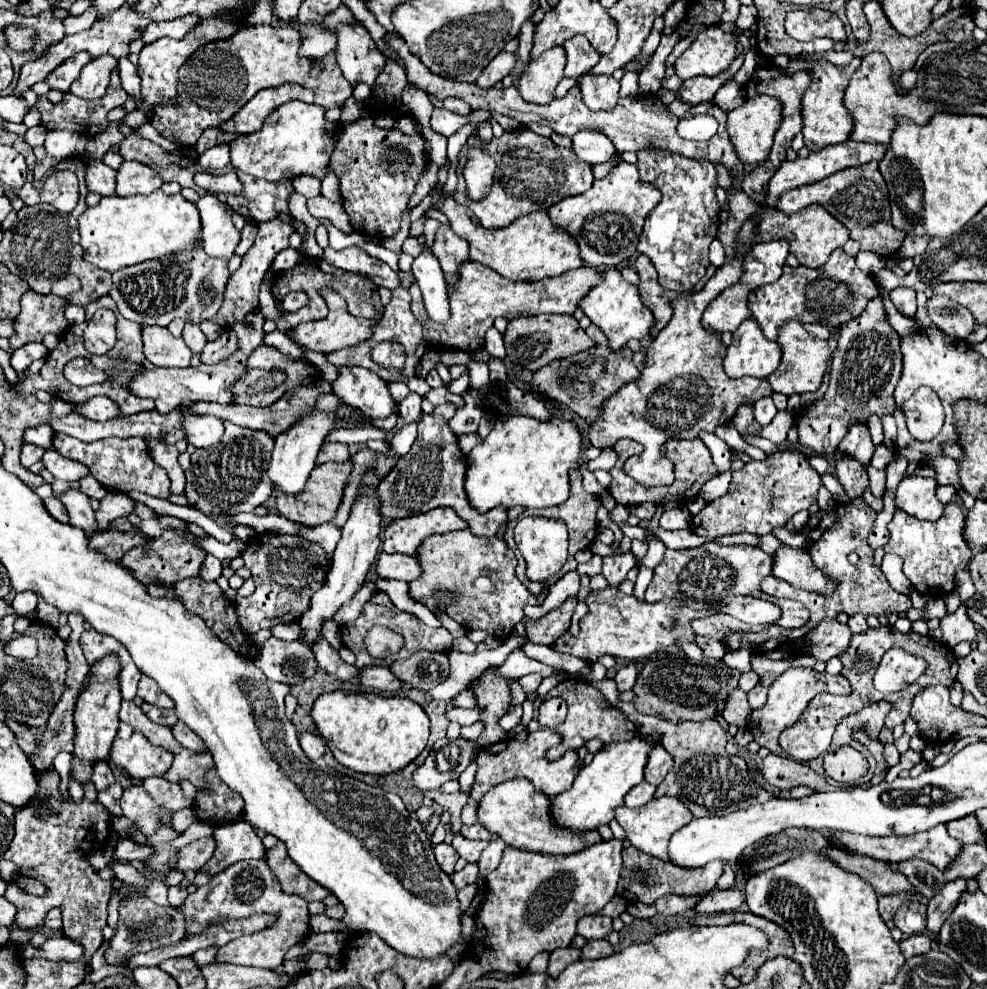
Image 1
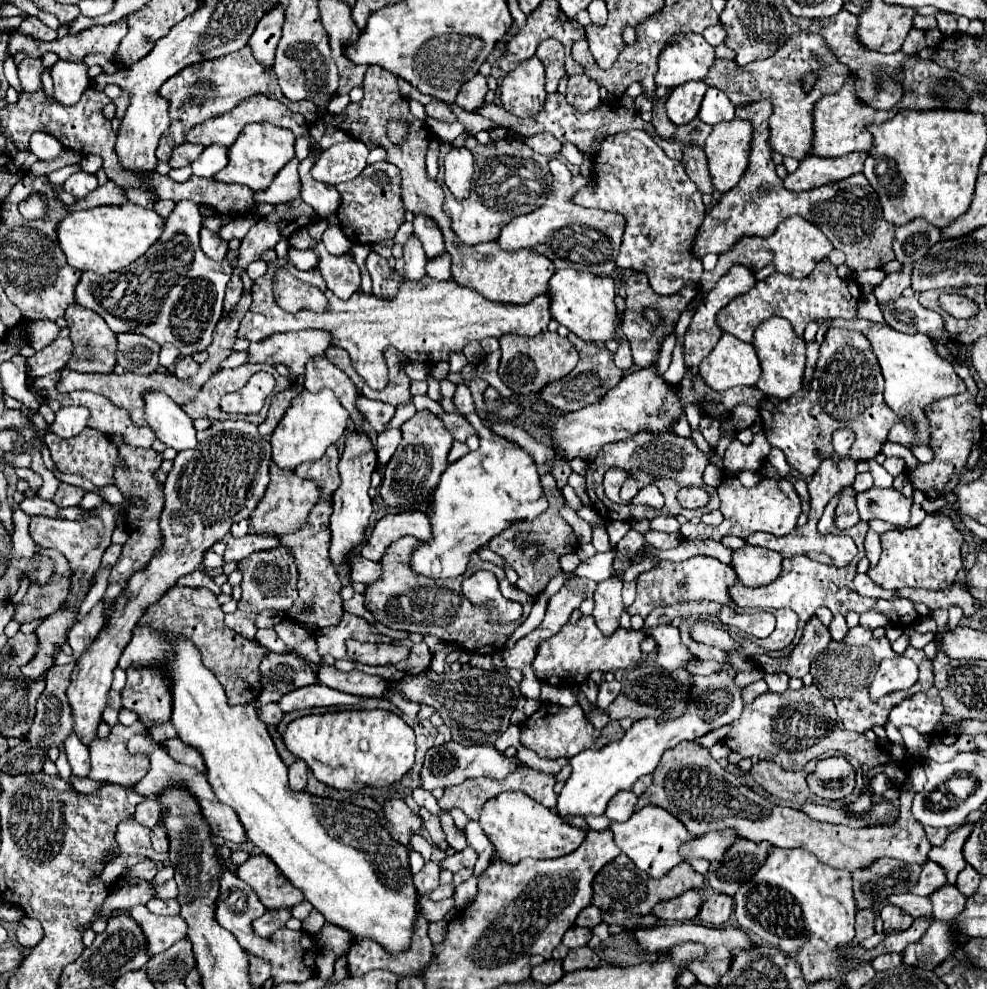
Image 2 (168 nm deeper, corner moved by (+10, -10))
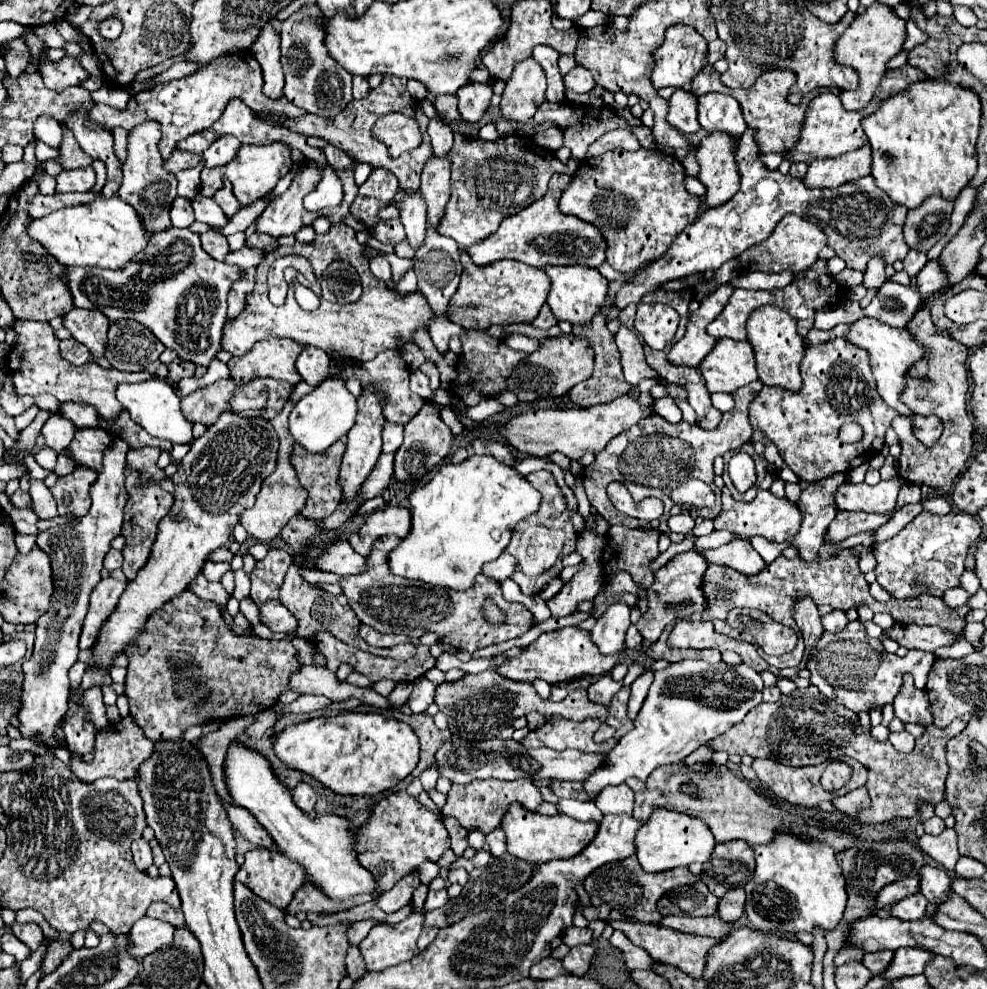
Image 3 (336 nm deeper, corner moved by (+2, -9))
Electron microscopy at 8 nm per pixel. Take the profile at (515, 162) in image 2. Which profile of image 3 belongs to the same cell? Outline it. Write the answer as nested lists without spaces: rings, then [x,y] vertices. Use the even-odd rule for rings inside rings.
[[[456,132],[454,146],[448,152],[452,164],[452,186],[450,186],[452,196],[446,206],[446,214],[438,226],[438,232],[442,236],[456,240],[460,248],[468,248],[470,244],[486,240],[486,236],[492,236],[498,230],[498,224],[506,216],[518,214],[522,208],[528,208],[534,200],[546,194],[548,182],[554,174],[550,166],[552,156],[554,154],[538,148],[526,136],[512,134],[492,144],[486,144],[478,136]],[[522,188],[524,188],[524,202],[518,202],[516,198],[518,192],[522,192]]]

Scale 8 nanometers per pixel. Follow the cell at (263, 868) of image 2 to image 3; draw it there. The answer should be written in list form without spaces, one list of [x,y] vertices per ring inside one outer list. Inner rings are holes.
[[[256,848],[256,850],[246,852],[244,858],[246,858],[246,862],[240,866],[240,870],[236,874],[236,880],[246,884],[248,888],[252,888],[252,892],[258,894],[260,898],[264,898],[266,902],[278,906],[280,910],[286,910],[286,906],[290,904],[294,892],[298,888],[302,888],[302,884],[306,882],[304,870],[298,864],[294,864],[292,860],[286,860],[286,856],[278,854],[276,850]]]

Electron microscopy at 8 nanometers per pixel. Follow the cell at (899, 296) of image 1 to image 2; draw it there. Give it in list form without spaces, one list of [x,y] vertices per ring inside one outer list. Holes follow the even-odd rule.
[[[904,263],[900,271],[886,275],[886,279],[874,289],[874,295],[880,303],[892,301],[894,297],[900,297],[906,287],[910,287],[910,273],[912,273],[912,263]]]

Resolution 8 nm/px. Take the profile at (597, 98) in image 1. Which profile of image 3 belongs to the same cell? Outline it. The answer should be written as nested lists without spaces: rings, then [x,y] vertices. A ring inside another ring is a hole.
[[[576,66],[570,74],[564,76],[564,84],[566,84],[566,88],[582,94],[582,92],[592,92],[596,86],[596,80],[592,78],[592,74],[586,68]]]

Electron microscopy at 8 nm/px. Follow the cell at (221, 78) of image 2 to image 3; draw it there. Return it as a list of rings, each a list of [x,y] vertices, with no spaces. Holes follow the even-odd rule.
[[[246,50],[246,52],[222,56],[222,58],[214,60],[210,66],[200,68],[196,74],[190,74],[190,76],[184,76],[180,80],[172,80],[166,84],[158,84],[152,90],[132,96],[128,100],[128,106],[124,112],[112,108],[112,106],[106,106],[106,104],[96,104],[88,116],[90,116],[90,120],[102,124],[106,130],[114,130],[116,126],[132,130],[136,124],[144,122],[146,118],[158,120],[162,124],[160,154],[164,158],[170,158],[170,154],[174,152],[174,148],[180,140],[184,140],[190,134],[196,134],[204,128],[210,128],[218,120],[218,116],[222,116],[226,104],[232,98],[244,100],[258,114],[278,112],[284,116],[306,116],[306,112],[302,112],[302,108],[290,104],[284,96],[280,96],[278,100],[268,100],[268,96],[262,92],[262,84],[264,84],[264,78],[262,78],[260,64]]]

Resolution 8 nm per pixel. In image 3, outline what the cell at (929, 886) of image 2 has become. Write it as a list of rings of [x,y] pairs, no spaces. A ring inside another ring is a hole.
[[[918,876],[898,880],[898,882],[882,888],[882,892],[878,894],[878,908],[888,908],[888,906],[896,904],[898,900],[902,900],[914,892],[918,892]]]

